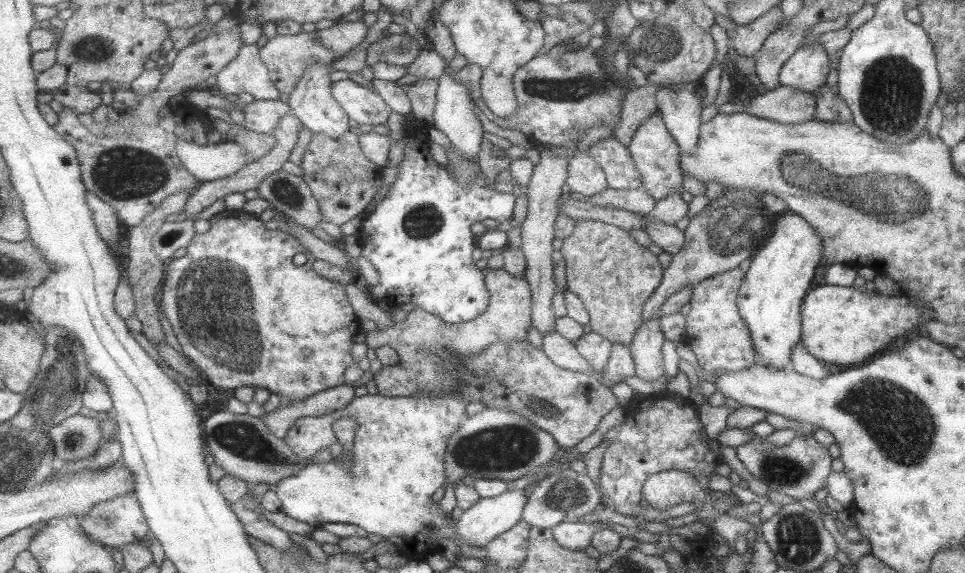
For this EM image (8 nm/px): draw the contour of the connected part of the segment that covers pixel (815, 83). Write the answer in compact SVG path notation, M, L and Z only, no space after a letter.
M815 40L813 44L804 44L784 63L779 74L779 81L784 86L791 86L792 88L805 90L806 92L814 92L826 83L830 68L829 54Z

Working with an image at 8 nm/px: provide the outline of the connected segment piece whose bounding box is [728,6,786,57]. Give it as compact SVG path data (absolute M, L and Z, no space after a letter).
M779 6L771 8L767 14L760 16L755 22L747 26L736 26L736 30L728 33L730 45L740 56L757 55L763 48L770 33L776 31L786 16Z

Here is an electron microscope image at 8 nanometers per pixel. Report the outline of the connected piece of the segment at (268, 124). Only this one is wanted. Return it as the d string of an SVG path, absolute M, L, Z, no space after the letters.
M255 99L244 105L243 126L260 133L272 133L281 120L294 111L292 106L280 100Z

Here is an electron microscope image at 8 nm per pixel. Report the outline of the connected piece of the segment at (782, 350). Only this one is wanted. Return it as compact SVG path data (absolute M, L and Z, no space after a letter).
M792 211L774 222L772 234L756 251L738 293L738 308L750 329L757 364L786 370L792 349L801 340L801 308L809 293L816 268L823 262L825 248L816 227Z

